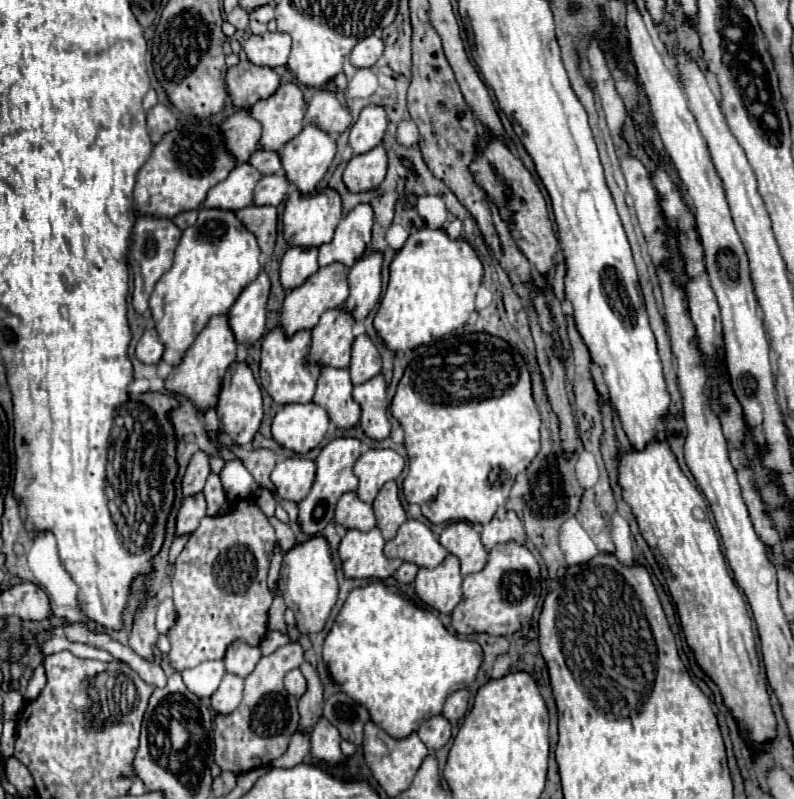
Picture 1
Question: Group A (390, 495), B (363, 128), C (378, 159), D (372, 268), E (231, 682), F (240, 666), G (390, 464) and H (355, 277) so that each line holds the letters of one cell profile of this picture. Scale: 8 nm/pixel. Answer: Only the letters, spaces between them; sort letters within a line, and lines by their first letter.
A
B
C
D H
E
F
G

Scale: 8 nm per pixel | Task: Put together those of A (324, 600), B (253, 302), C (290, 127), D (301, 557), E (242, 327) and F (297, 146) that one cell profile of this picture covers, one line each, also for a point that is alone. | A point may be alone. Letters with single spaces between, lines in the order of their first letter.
A D
B E
C
F

